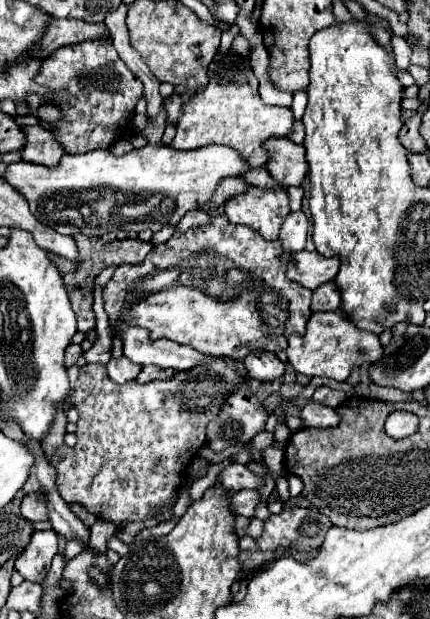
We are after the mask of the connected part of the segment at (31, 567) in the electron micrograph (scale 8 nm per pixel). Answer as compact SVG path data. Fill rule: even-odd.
M34 531L28 547L16 559L16 571L26 581L42 583L50 571L50 561L58 553L58 535L54 531Z

